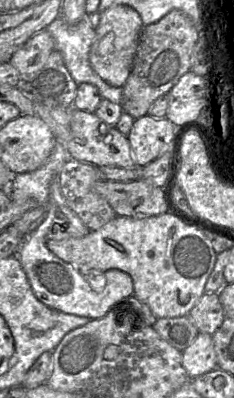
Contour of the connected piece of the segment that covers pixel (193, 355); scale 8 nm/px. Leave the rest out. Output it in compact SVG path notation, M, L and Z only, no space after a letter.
M199 332L193 343L182 352L182 366L190 380L217 367L216 353L210 334Z

